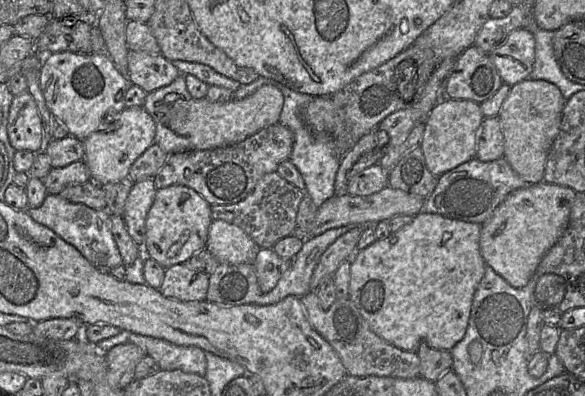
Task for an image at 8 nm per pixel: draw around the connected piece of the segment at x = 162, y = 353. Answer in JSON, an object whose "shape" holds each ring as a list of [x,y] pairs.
{"shape":[[[121,330],[116,336],[99,341],[96,348],[107,353],[120,344],[135,344],[152,357],[162,371],[181,370],[204,377],[206,374],[205,351],[195,346],[178,346],[165,340]]]}

